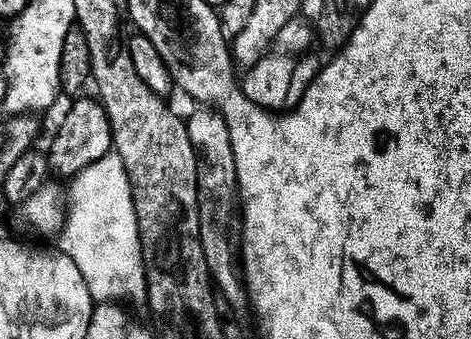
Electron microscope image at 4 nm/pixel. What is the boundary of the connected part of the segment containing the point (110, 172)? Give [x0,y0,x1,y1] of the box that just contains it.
[58,152,148,307]

